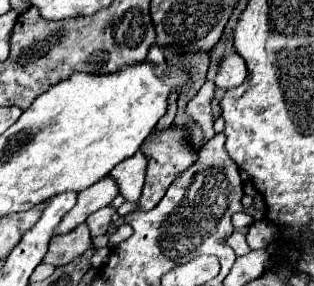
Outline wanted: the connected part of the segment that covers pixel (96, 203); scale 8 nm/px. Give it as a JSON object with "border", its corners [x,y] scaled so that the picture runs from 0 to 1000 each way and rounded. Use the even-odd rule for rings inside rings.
{"border":[[[350,615],[325,622],[318,636],[306,636],[299,650],[274,657],[261,671],[248,671],[242,720],[217,741],[217,755],[204,755],[204,769],[191,769],[191,783],[178,790],[178,811],[172,818],[185,825],[185,818],[229,811],[242,790],[268,783],[268,769],[293,741],[344,720],[369,678],[376,678],[376,650],[369,650],[369,636]]]}

